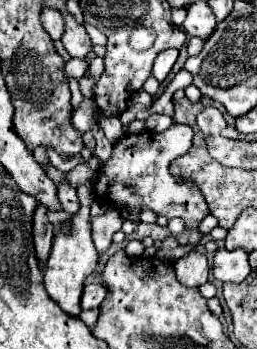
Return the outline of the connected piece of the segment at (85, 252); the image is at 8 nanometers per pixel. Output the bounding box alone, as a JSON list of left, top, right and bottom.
[44,186,98,316]

